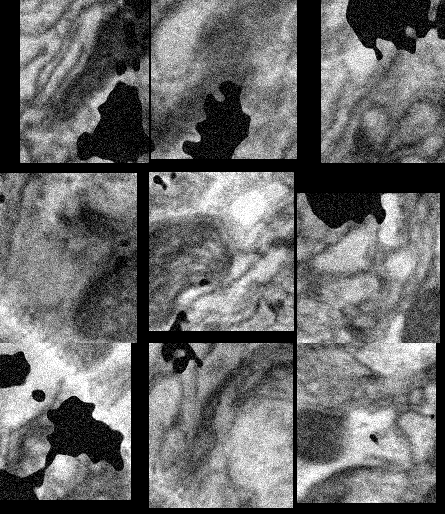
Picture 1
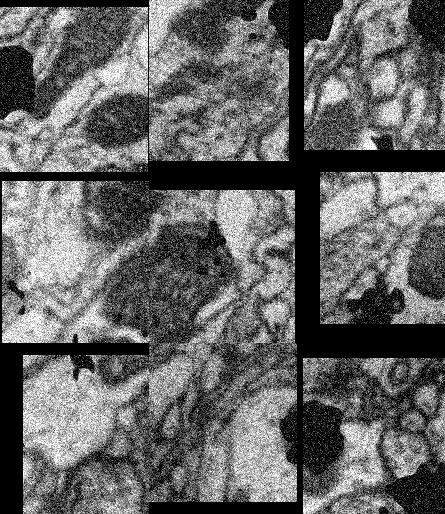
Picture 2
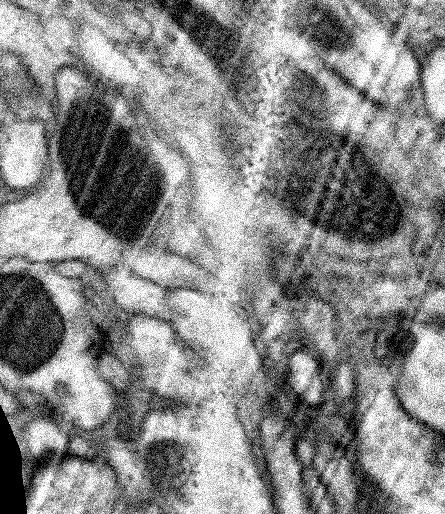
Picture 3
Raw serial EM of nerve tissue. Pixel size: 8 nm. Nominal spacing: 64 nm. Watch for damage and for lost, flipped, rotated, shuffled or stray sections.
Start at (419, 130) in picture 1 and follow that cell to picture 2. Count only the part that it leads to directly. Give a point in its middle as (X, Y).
(382, 79)

